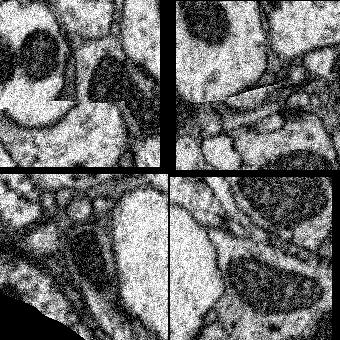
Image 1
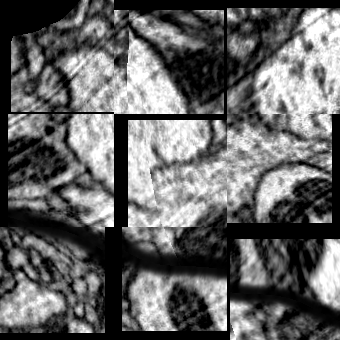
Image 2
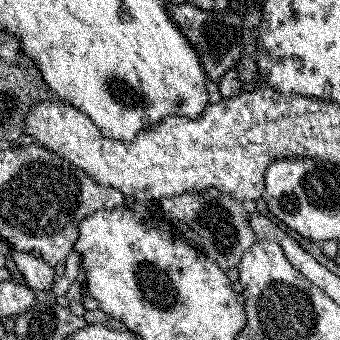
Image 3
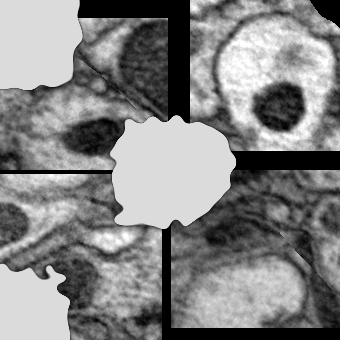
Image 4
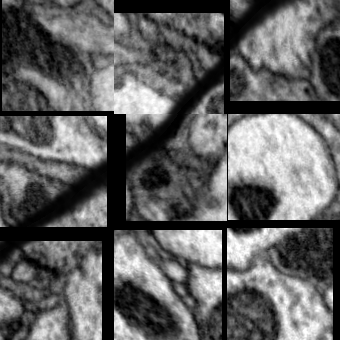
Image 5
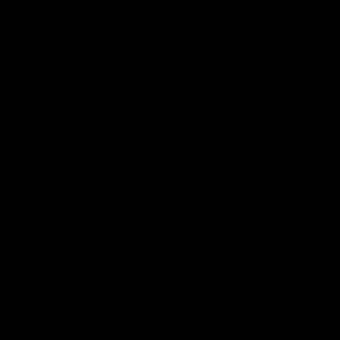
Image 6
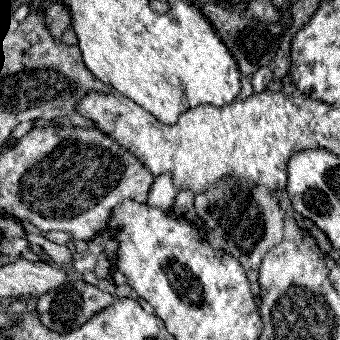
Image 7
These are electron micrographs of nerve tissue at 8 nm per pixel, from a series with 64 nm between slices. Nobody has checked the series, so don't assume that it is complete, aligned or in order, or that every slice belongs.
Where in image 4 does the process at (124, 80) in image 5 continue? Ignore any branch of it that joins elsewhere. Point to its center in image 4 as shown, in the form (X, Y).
(226, 307)

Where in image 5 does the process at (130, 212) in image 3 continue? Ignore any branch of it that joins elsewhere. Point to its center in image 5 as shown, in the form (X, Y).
(134, 321)

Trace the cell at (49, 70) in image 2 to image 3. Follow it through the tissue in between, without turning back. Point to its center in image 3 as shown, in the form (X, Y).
(8, 48)

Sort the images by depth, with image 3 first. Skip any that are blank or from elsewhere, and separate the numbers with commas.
3, 7, 2, 1, 4, 5

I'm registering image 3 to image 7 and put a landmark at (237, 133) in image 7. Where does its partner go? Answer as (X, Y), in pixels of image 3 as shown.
(207, 143)

